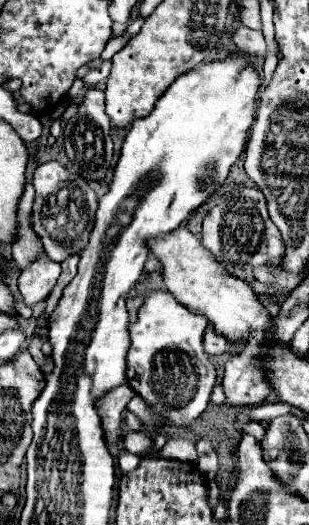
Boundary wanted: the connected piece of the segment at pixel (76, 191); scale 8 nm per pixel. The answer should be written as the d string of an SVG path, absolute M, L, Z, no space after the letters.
M49 161L37 167L33 175L35 185L35 205L33 205L33 221L35 233L41 237L47 255L55 263L63 263L71 255L81 255L85 245L89 243L89 235L93 229L93 219L97 211L97 195L89 187L87 181L69 173L61 163Z

